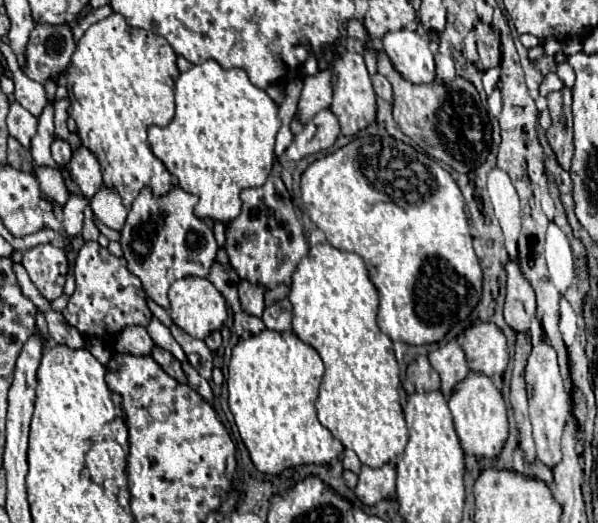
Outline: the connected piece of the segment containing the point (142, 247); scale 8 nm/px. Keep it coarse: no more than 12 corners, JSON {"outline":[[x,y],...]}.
{"outline":[[172,187],[134,199],[120,243],[148,297],[206,277],[212,229],[196,195]]}

